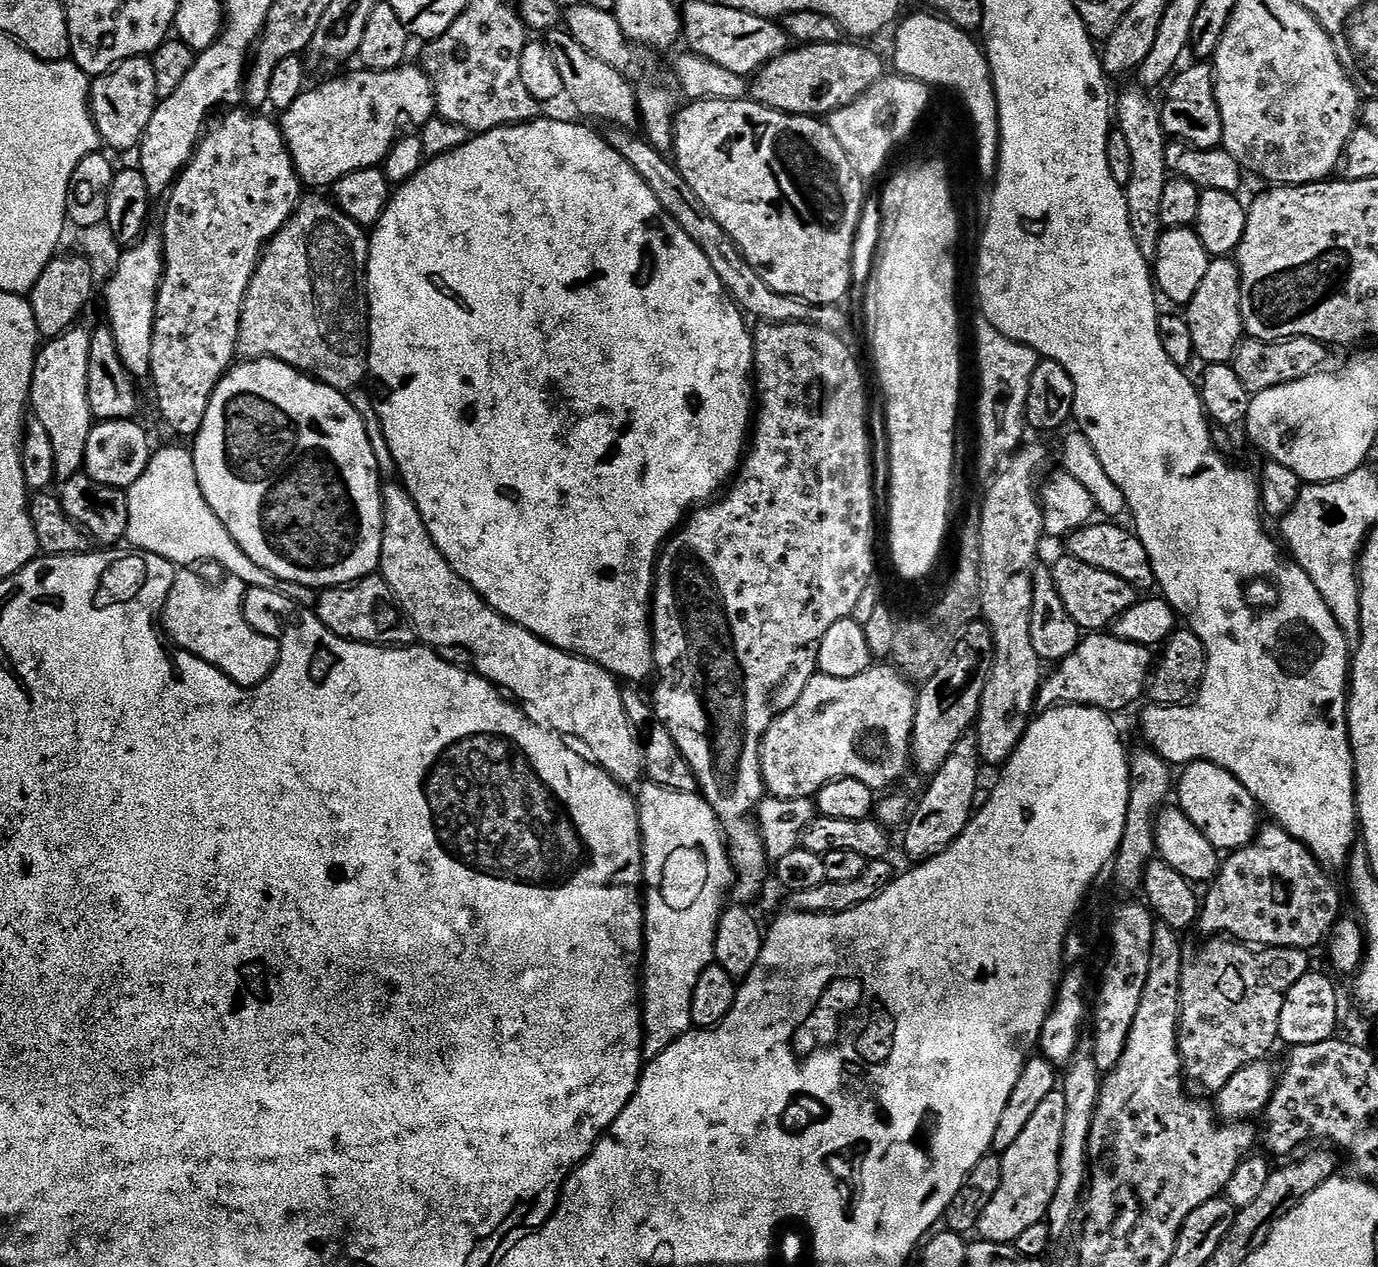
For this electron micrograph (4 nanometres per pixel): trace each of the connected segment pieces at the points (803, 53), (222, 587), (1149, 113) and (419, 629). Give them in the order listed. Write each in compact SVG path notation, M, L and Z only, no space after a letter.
M863 43L806 44L783 52L751 77L751 99L792 116L817 118L850 106L850 102L866 94L866 90L886 74L883 58L874 49L863 48L860 44Z
M180 570L180 572L171 577L169 586L168 586L168 597L166 598L166 602L164 603L164 611L162 613L162 621L164 620L164 628L168 631L168 636L173 640L174 643L177 644L178 647L181 648L181 653L187 654L189 657L201 660L202 662L210 662L210 666L214 666L218 670L222 670L222 674L226 674L235 682L238 686L242 686L243 688L257 688L257 686L265 680L268 675L276 668L276 663L280 661L280 641L274 635L267 636L267 631L261 630L257 625L251 624L248 620L248 614L244 611L244 593L246 591L246 585L242 583L238 578L234 578L233 576L228 576L224 578L224 581L221 584L207 584L206 581L203 580L202 577L199 576L199 571L196 570Z
M1143 87L1128 88L1114 104L1114 120L1118 131L1126 138L1130 146L1130 182L1123 185L1126 206L1130 214L1130 230L1134 234L1134 242L1138 242L1138 250L1143 256L1155 257L1160 236L1165 232L1162 226L1162 190L1166 190L1166 182L1170 178L1166 166L1166 146L1170 137L1164 133L1161 105L1151 100Z
M385 483L382 495L384 529L382 530L382 550L378 572L384 577L390 590L394 590L402 610L408 615L410 623L416 627L417 637L425 645L437 650L465 648L476 659L474 668L479 675L485 676L497 688L511 694L521 705L533 704L544 719L541 721L553 732L559 732L565 738L573 736L574 739L581 740L588 747L587 755L613 776L619 784L632 786L634 783L635 785L644 776L644 749L638 739L636 729L632 727L630 718L626 714L626 706L622 706L622 688L617 677L606 671L600 664L583 660L581 656L574 656L570 652L558 650L553 644L547 644L534 634L530 634L530 630L510 622L505 616L495 612L480 597L480 593L472 589L453 570L450 562L446 562L438 546L434 546L434 538L430 538L430 530L426 530L426 522L422 522L422 514L403 483Z

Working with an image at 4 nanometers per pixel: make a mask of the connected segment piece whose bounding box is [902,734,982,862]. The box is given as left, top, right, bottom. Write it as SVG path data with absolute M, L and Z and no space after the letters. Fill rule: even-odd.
M965 734L954 746L954 750L942 762L942 766L931 777L928 789L920 801L915 801L910 815L903 825L904 852L912 862L923 862L942 854L966 830L977 807L976 779L980 776L982 761L980 746L975 735Z

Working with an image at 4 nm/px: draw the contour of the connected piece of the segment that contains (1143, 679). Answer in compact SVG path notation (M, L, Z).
M1096 630L1085 635L1074 654L1059 661L1053 668L1056 669L1049 676L1047 673L1043 677L1040 693L1036 695L1037 709L1077 704L1117 714L1130 707L1139 696L1145 695L1146 685L1154 671L1154 652L1134 642L1122 642L1107 631Z

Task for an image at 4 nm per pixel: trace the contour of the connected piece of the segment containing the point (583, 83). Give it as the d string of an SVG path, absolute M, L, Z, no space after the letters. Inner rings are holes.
M553 30L547 33L546 43L554 63L558 66L564 96L589 121L601 120L604 126L615 126L632 130L640 124L640 107L636 101L636 88L625 73L606 66L599 58L594 58L566 30Z

